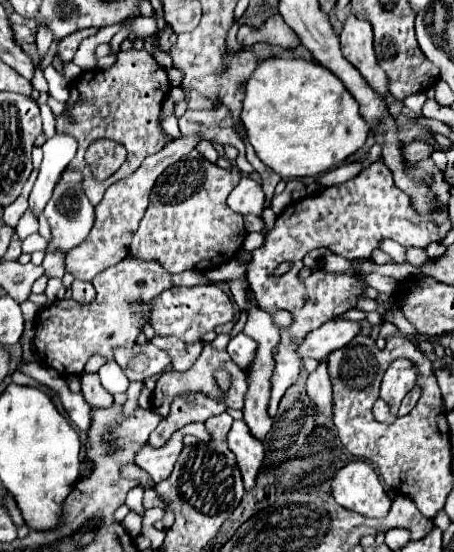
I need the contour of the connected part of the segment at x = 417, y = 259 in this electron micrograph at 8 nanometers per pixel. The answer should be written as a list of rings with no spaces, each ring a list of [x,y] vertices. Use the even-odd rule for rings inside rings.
[[[408,247],[408,249],[406,249],[406,259],[408,259],[410,265],[416,265],[416,267],[422,267],[422,265],[426,265],[426,263],[436,261],[436,259],[430,259],[424,249],[418,249],[418,247]]]

